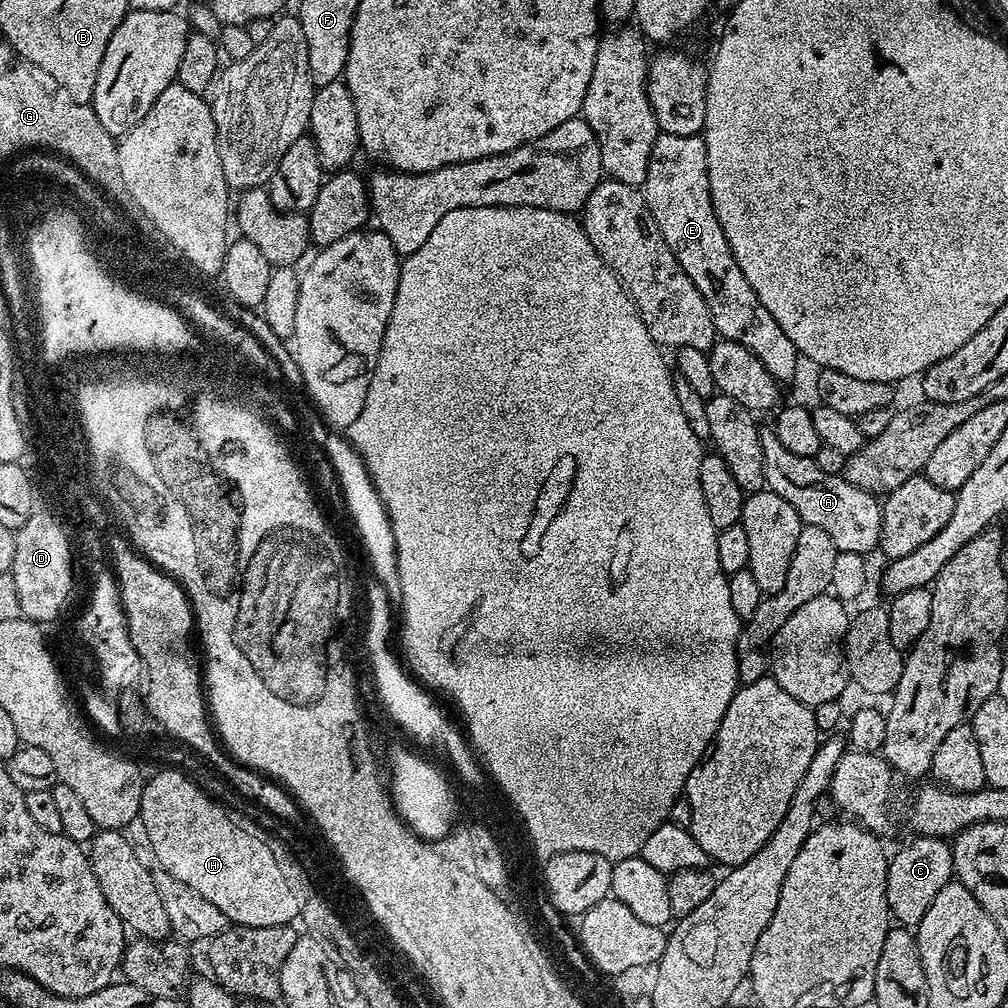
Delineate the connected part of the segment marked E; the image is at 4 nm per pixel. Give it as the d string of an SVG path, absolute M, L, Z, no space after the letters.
M661 132L654 142L654 150L650 150L650 166L646 170L642 191L662 238L666 238L666 246L670 246L674 258L678 258L678 266L686 270L686 278L698 286L698 294L702 294L710 310L710 318L714 318L717 337L738 342L738 346L746 346L746 350L750 350L750 354L754 354L754 358L758 358L778 382L794 379L796 363L801 363L802 357L796 351L794 342L786 338L786 330L774 322L774 314L770 314L770 310L758 302L758 294L754 294L754 286L746 282L746 274L742 274L742 266L738 266L730 250L730 242L726 242L726 234L722 234L722 226L714 214L703 135L683 136Z

